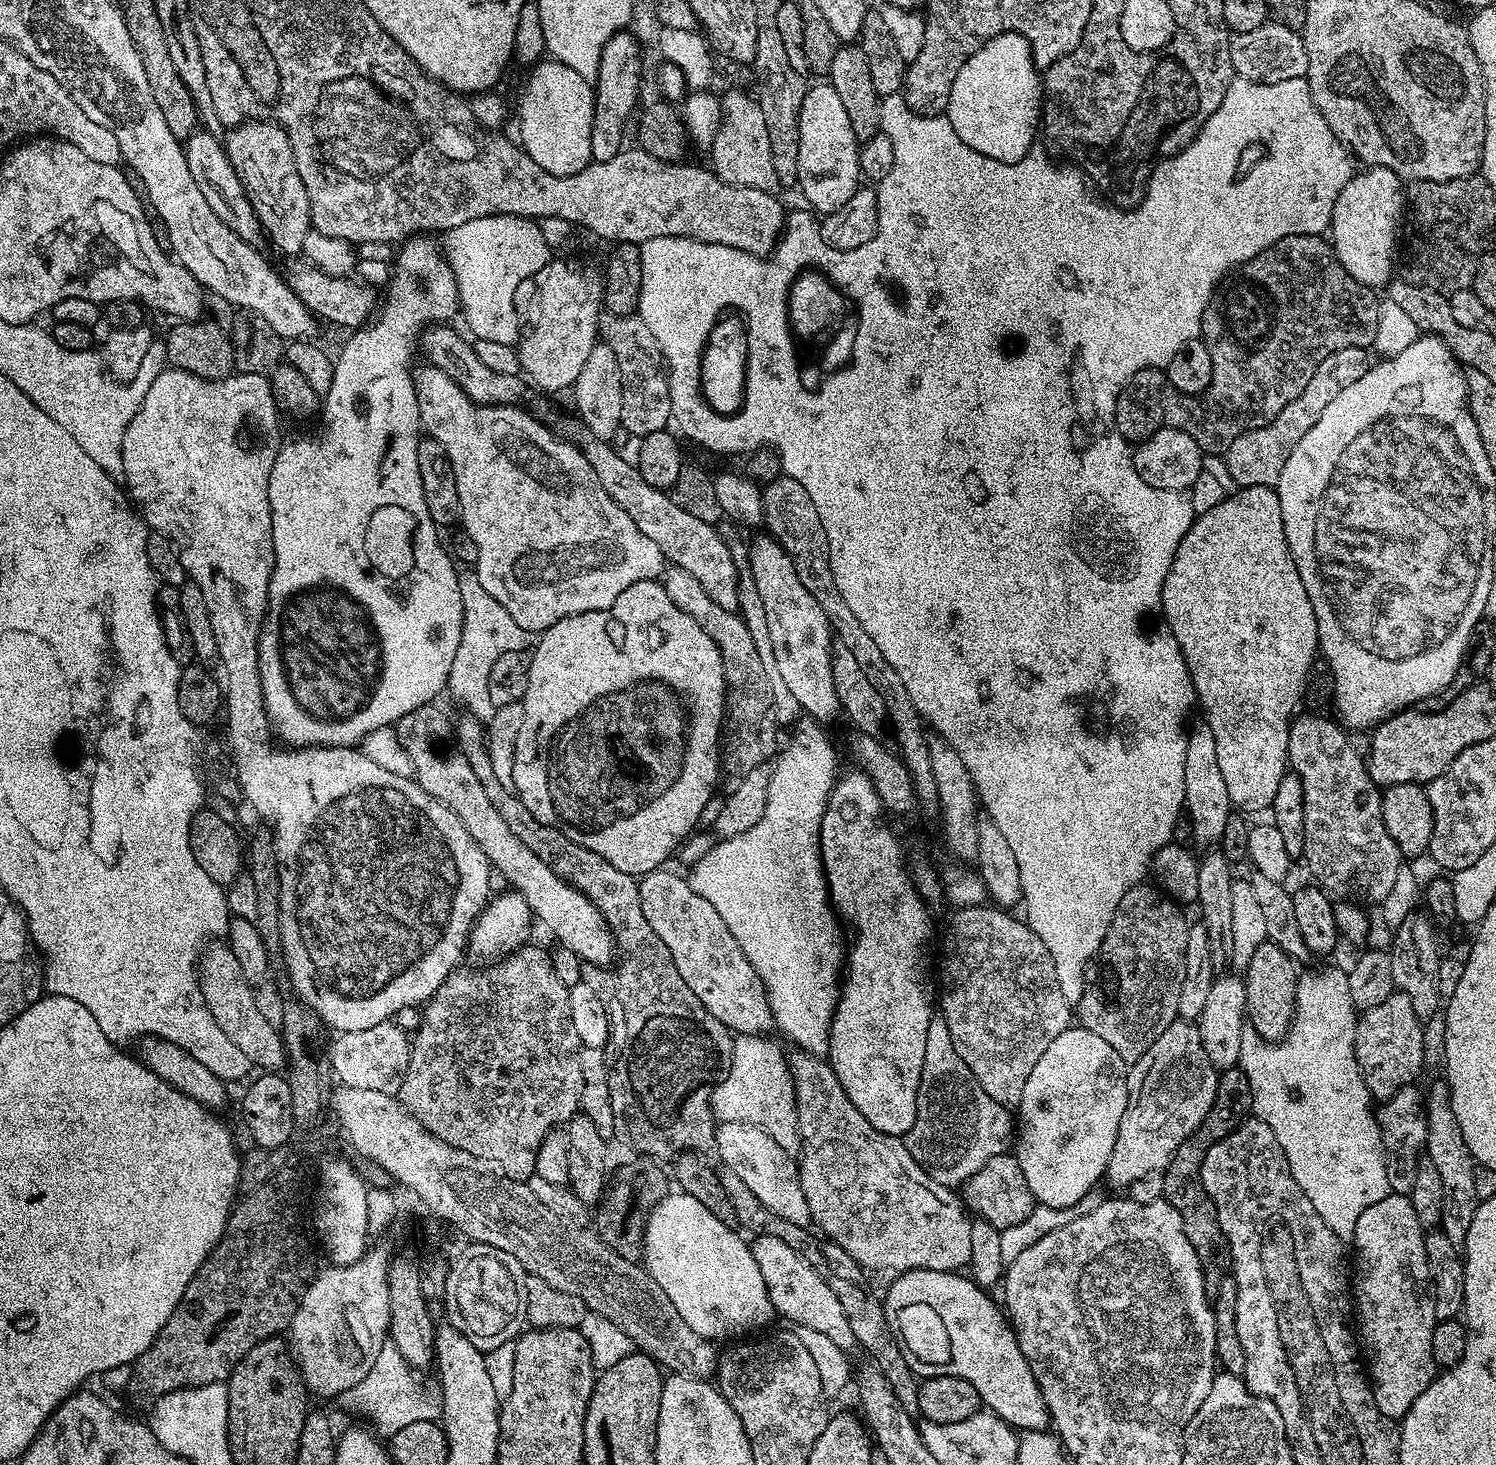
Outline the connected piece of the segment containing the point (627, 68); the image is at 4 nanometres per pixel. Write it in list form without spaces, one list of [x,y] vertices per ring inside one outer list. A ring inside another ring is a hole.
[[[621,30],[609,38],[600,55],[600,65],[594,77],[596,105],[590,130],[590,150],[600,162],[614,158],[625,147],[624,127],[627,124],[629,127],[638,106],[636,99],[640,96],[640,44],[630,33],[631,31]]]

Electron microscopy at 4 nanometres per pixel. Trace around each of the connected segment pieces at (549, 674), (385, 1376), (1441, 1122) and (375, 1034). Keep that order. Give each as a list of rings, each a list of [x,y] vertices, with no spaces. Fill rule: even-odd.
[[[659,579],[634,582],[609,608],[597,612],[583,612],[562,618],[554,622],[545,632],[539,633],[540,640],[531,649],[532,656],[528,660],[528,681],[526,694],[522,701],[524,717],[522,731],[518,733],[518,742],[514,746],[514,786],[522,806],[538,818],[540,824],[552,826],[566,834],[578,846],[586,846],[586,850],[594,850],[594,854],[602,854],[610,866],[618,866],[618,870],[626,870],[626,874],[643,878],[649,872],[657,871],[668,860],[668,855],[677,849],[700,824],[702,810],[706,810],[706,802],[710,802],[717,795],[716,783],[722,780],[722,765],[720,754],[722,749],[722,729],[724,727],[724,694],[728,683],[724,677],[724,659],[720,648],[686,614],[686,610],[678,610]]]
[[[385,1343],[384,1348],[378,1350],[378,1358],[374,1358],[374,1366],[370,1366],[366,1378],[362,1378],[358,1386],[343,1393],[342,1401],[344,1400],[346,1407],[353,1408],[358,1415],[369,1420],[367,1423],[374,1429],[377,1437],[390,1438],[398,1434],[398,1430],[410,1426],[410,1422],[436,1420],[441,1415],[442,1400],[437,1389],[427,1388],[416,1380],[416,1376],[417,1373],[394,1344]]]
[[[1443,1079],[1426,1088],[1424,1117],[1428,1123],[1426,1159],[1442,1177],[1442,1218],[1438,1228],[1450,1238],[1450,1242],[1460,1246],[1466,1238],[1466,1230],[1470,1230],[1470,1222],[1474,1222],[1478,1203],[1474,1194],[1474,1174],[1478,1165],[1466,1146],[1466,1138],[1462,1138],[1462,1126],[1458,1126],[1458,1118],[1452,1109],[1452,1093]]]
[[[385,1022],[370,1026],[366,1030],[341,1032],[335,1039],[330,1067],[335,1079],[343,1087],[399,1093],[400,1083],[412,1057],[412,1040],[405,1029],[395,1022]]]

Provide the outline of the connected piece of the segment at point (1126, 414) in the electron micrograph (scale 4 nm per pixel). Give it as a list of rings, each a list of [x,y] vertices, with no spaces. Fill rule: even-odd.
[[[1298,234],[1273,240],[1262,254],[1240,265],[1235,275],[1219,289],[1218,296],[1228,300],[1228,308],[1213,298],[1200,319],[1200,336],[1212,359],[1210,386],[1198,396],[1187,396],[1169,382],[1167,371],[1138,370],[1138,374],[1125,382],[1116,399],[1114,428],[1120,439],[1139,442],[1163,428],[1181,428],[1198,442],[1201,452],[1209,457],[1223,457],[1238,434],[1274,422],[1281,410],[1306,390],[1306,382],[1314,378],[1314,370],[1318,370],[1330,354],[1351,348],[1371,349],[1378,330],[1380,300],[1377,293],[1346,274],[1336,251],[1323,235]]]

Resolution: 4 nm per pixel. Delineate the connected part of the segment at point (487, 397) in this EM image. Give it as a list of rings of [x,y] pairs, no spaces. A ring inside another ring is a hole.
[[[436,326],[427,333],[428,341],[426,336],[422,344],[422,352],[424,348],[428,355],[427,363],[442,370],[442,374],[449,376],[476,404],[519,405],[523,401],[520,399],[527,394],[529,385],[520,376],[497,374],[495,370],[490,370],[478,359],[475,347],[471,343],[467,344],[454,329],[448,327],[452,326]]]

